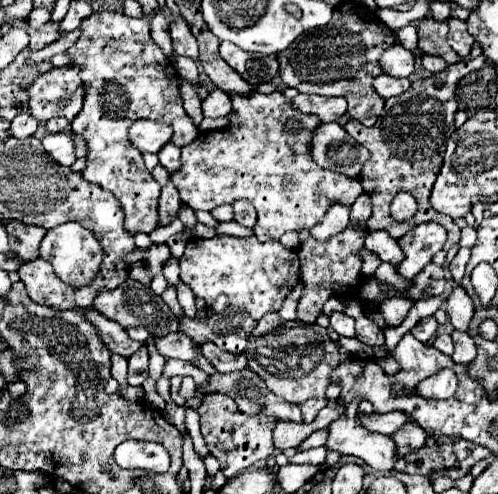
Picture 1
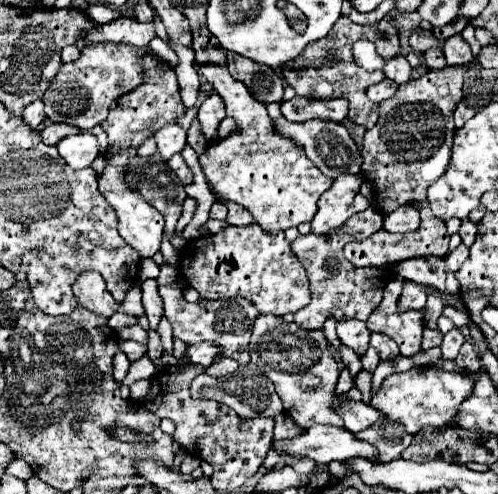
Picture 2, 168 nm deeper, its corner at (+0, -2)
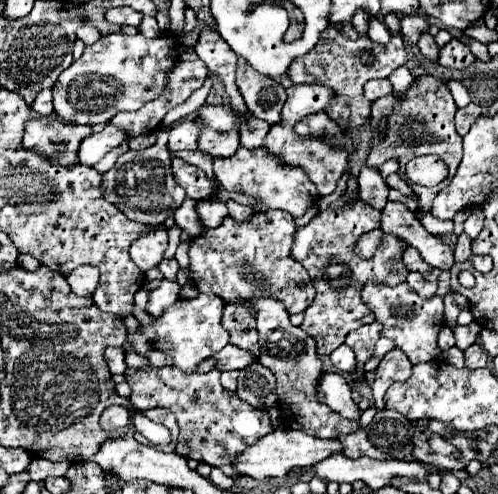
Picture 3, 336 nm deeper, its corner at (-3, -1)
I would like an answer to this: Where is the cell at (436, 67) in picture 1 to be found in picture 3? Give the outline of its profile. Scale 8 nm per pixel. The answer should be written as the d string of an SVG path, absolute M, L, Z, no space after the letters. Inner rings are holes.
M422 34L422 38L418 40L418 48L420 48L422 56L428 58L430 62L436 62L436 60L438 60L440 48L438 48L438 44L434 42L434 38L432 38L430 34Z

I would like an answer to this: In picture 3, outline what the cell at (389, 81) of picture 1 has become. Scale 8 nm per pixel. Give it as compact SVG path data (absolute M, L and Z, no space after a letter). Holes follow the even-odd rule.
M368 80L364 84L364 94L370 102L378 100L378 98L384 98L390 94L390 82L388 80Z

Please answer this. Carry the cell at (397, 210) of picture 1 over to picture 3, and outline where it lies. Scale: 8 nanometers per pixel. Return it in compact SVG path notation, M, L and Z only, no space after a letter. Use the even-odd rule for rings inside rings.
M388 202L382 210L382 232L402 238L406 244L414 246L422 258L440 270L450 270L454 264L454 246L432 236L422 222L404 202Z

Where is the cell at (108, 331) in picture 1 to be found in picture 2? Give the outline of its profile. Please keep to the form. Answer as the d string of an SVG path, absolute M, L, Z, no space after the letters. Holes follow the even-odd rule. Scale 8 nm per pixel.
M119 341L119 349L129 357L129 361L136 361L147 354L148 348L134 341Z

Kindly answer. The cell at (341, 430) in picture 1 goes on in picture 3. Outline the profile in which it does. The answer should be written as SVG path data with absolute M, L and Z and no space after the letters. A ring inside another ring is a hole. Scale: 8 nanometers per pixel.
M278 426L274 432L246 448L238 458L236 458L236 470L244 476L252 478L266 478L266 476L284 476L292 468L306 468L318 460L324 460L332 454L342 452L342 444L338 440L322 440L318 436L310 436L302 430L292 430L286 426Z

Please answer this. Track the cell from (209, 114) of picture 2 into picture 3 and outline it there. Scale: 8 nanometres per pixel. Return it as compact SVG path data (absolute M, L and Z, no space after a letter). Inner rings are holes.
M198 116L192 122L200 130L198 148L208 152L212 158L232 156L236 152L236 148L240 146L238 132L234 132L234 128L230 132L214 132L214 128L206 128L206 124L202 124L202 120L198 120Z

